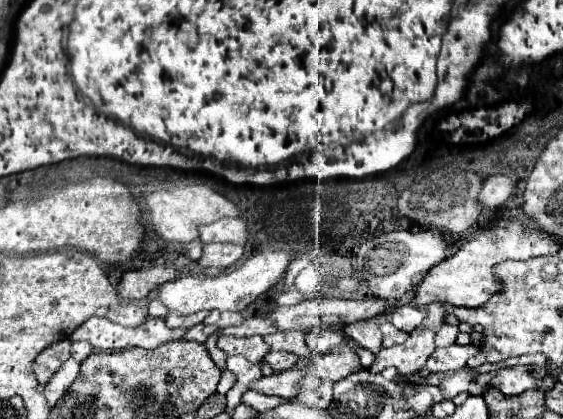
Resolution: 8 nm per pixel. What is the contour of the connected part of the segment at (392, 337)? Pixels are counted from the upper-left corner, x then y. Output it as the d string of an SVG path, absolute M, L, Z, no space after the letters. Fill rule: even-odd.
M383 323L383 325L379 325L379 329L381 329L381 333L383 333L383 343L381 343L381 347L399 345L399 343L403 343L403 341L409 337L407 333L395 329L391 323Z

